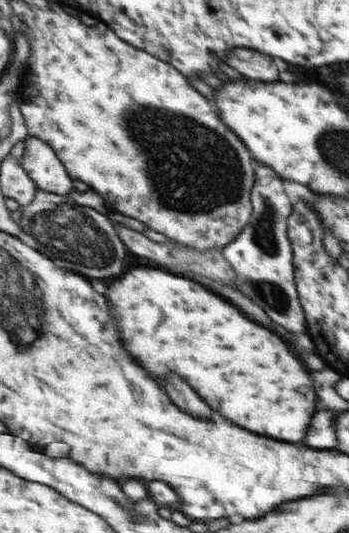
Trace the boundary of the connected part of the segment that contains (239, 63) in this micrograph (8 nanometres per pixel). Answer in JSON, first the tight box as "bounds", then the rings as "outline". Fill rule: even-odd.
{"bounds":[227,48,279,82],"outline":[[[237,48],[232,54],[229,54],[227,64],[241,74],[245,74],[247,80],[273,82],[273,80],[277,80],[277,74],[279,74],[279,66],[275,64],[275,60],[271,56],[249,48]]]}

